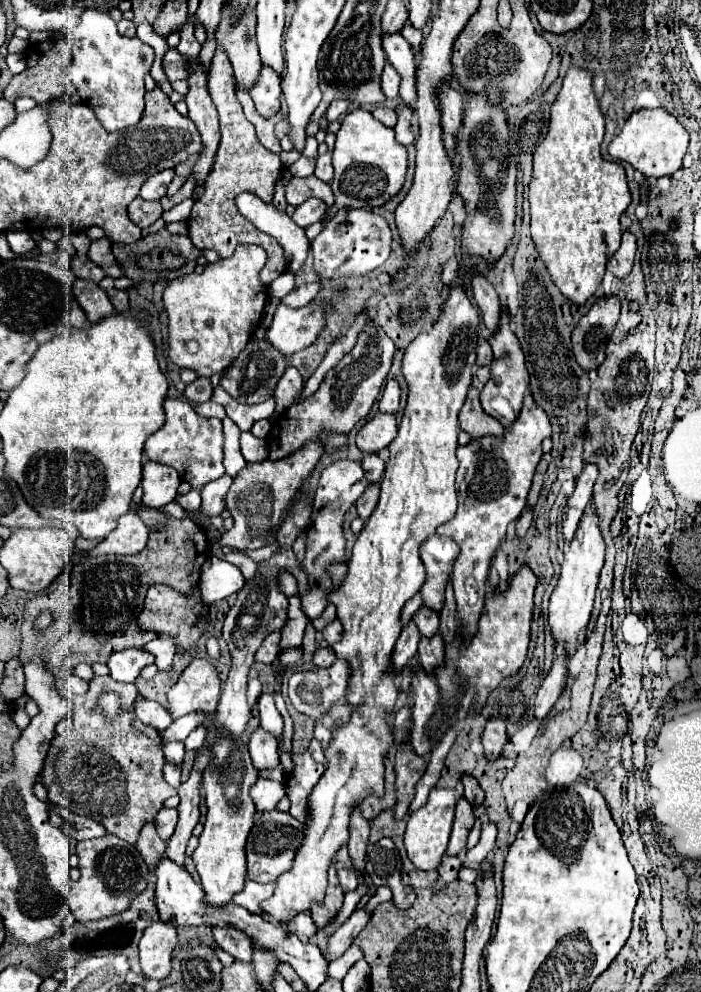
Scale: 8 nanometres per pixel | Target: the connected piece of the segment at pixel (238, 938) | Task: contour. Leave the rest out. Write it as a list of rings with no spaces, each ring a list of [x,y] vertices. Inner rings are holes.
[[[213,927],[213,935],[217,945],[227,951],[229,955],[233,955],[235,959],[251,959],[253,957],[253,943],[251,939],[239,931],[239,929],[221,929],[221,927]]]

